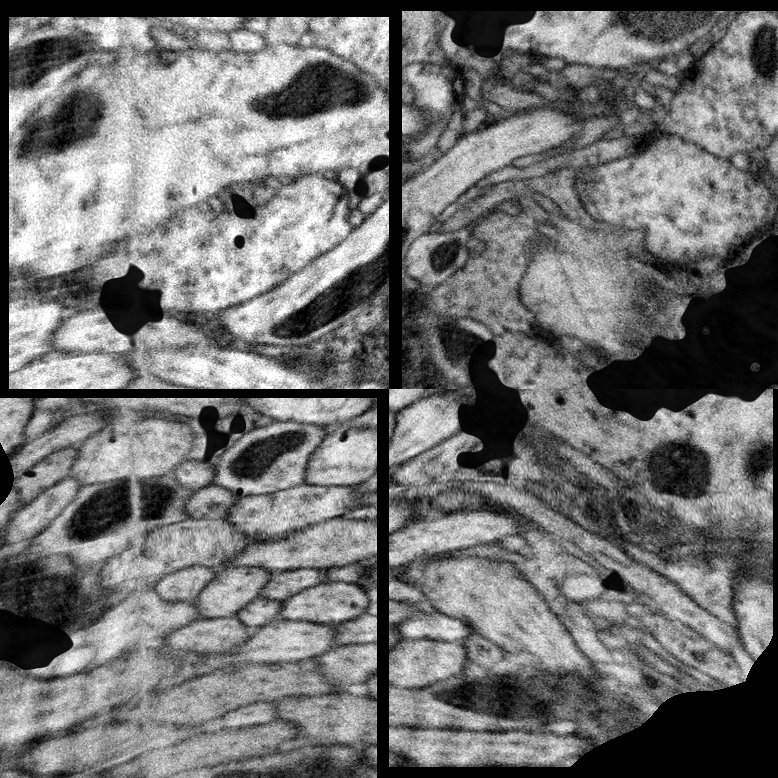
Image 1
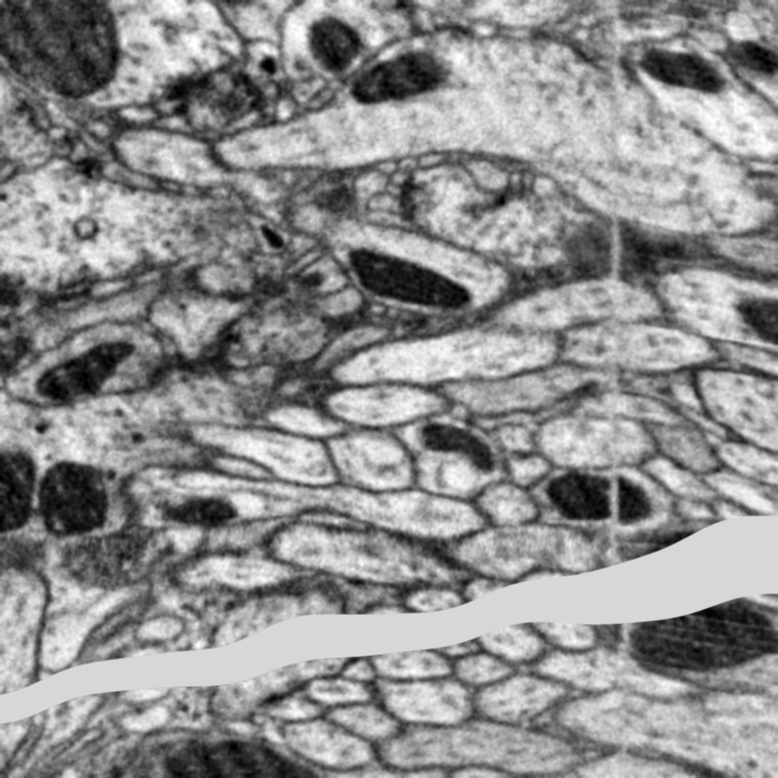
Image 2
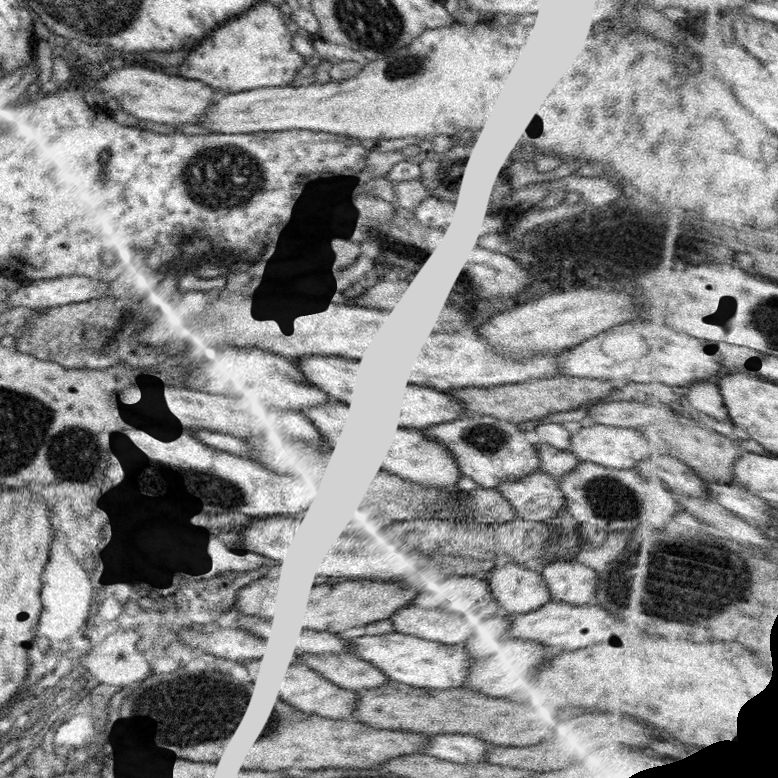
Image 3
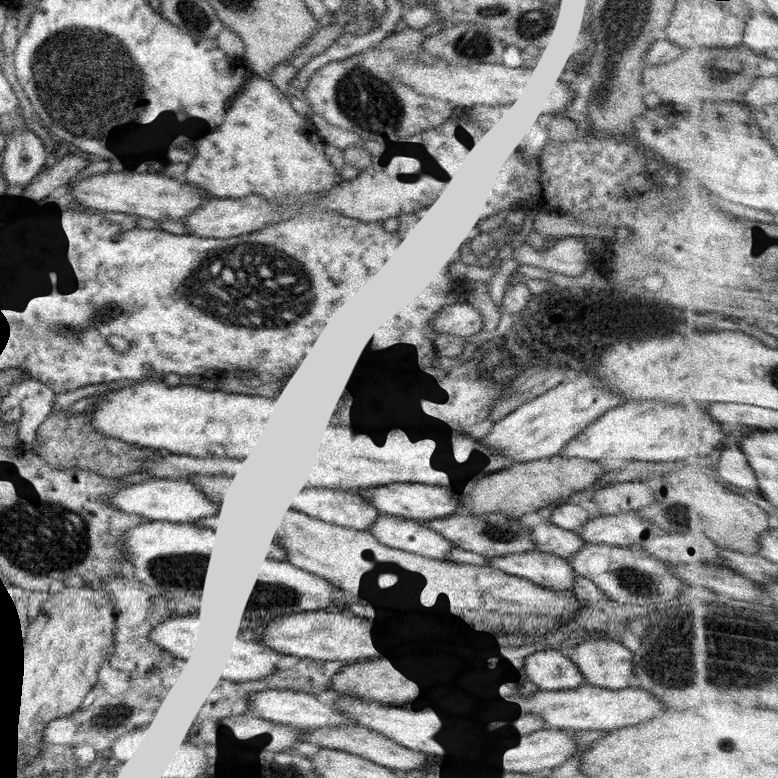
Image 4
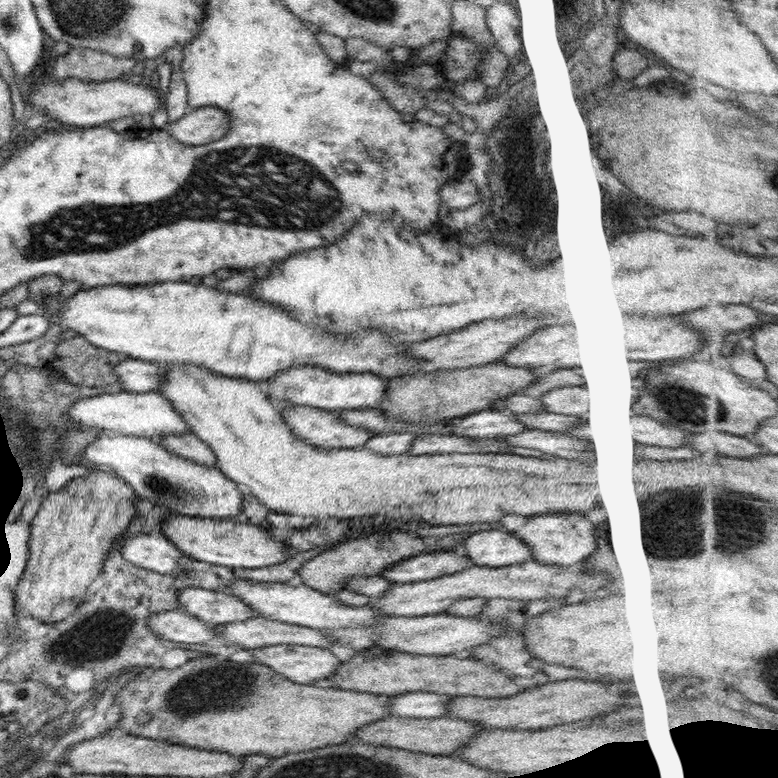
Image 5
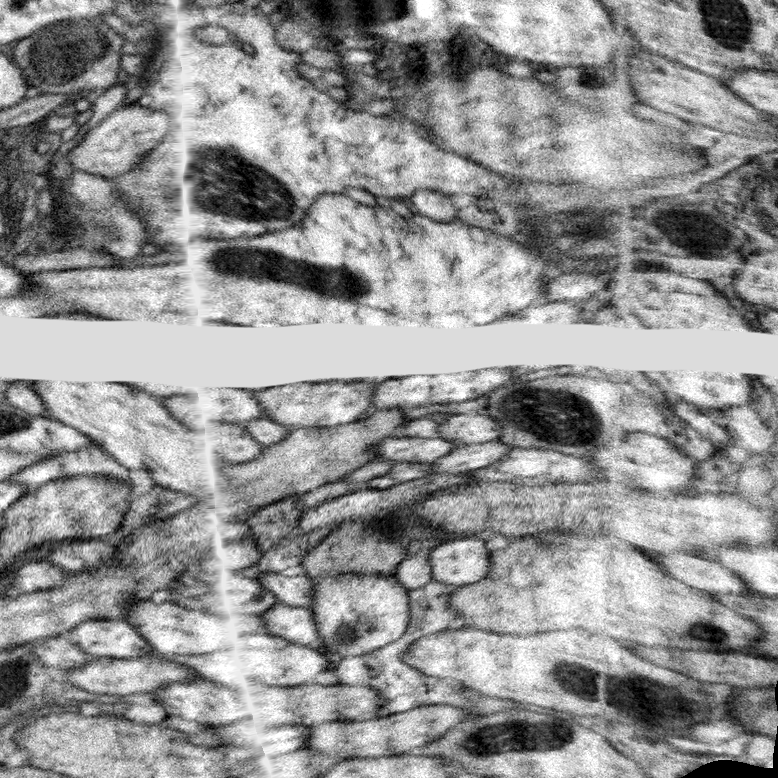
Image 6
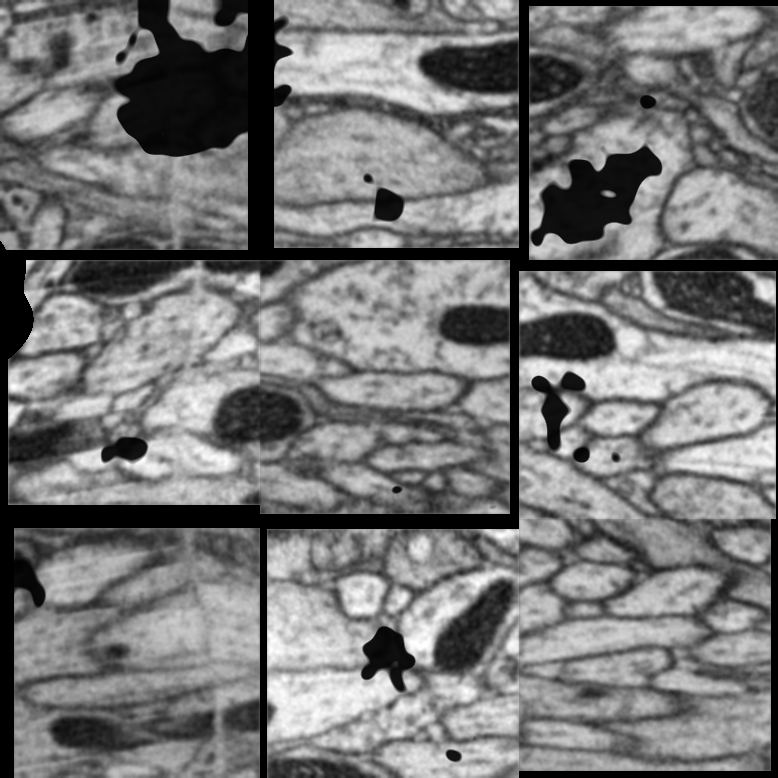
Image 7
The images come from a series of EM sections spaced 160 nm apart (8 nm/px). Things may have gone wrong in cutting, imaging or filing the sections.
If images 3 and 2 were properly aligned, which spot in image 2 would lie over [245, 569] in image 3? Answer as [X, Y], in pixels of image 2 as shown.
[234, 582]

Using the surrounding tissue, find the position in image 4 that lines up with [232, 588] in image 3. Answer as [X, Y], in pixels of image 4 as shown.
[308, 686]

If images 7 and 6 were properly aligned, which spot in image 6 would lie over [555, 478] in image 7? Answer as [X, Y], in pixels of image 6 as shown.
[251, 467]

